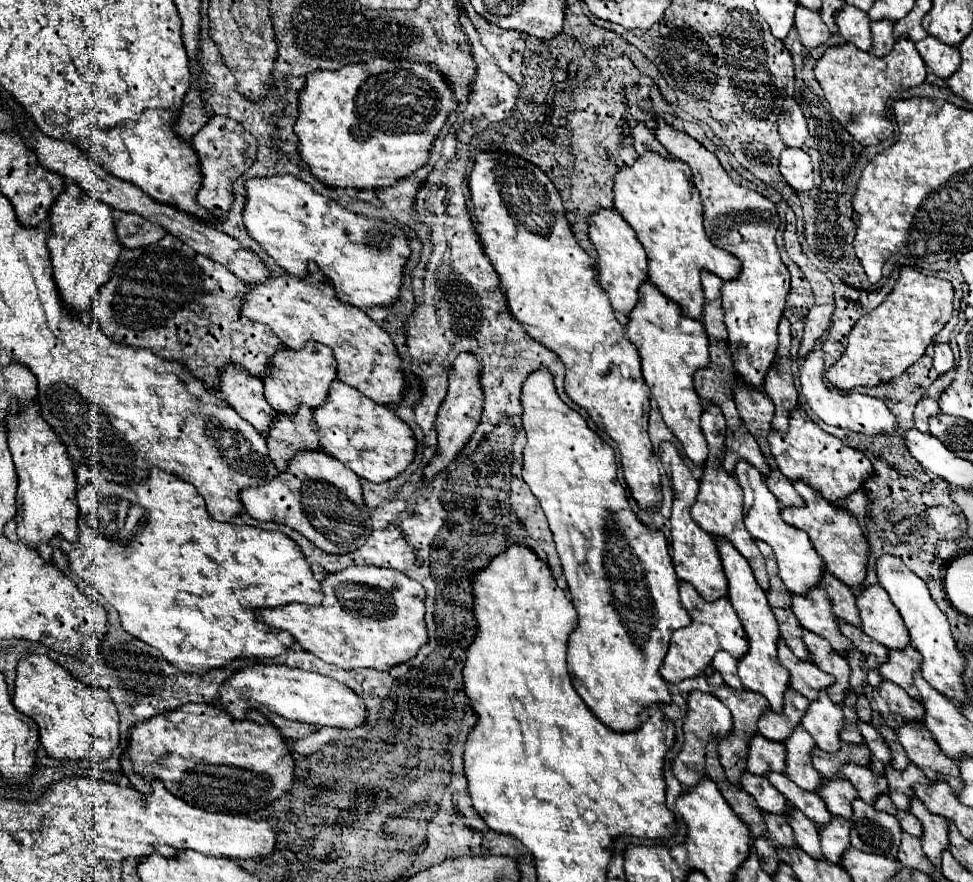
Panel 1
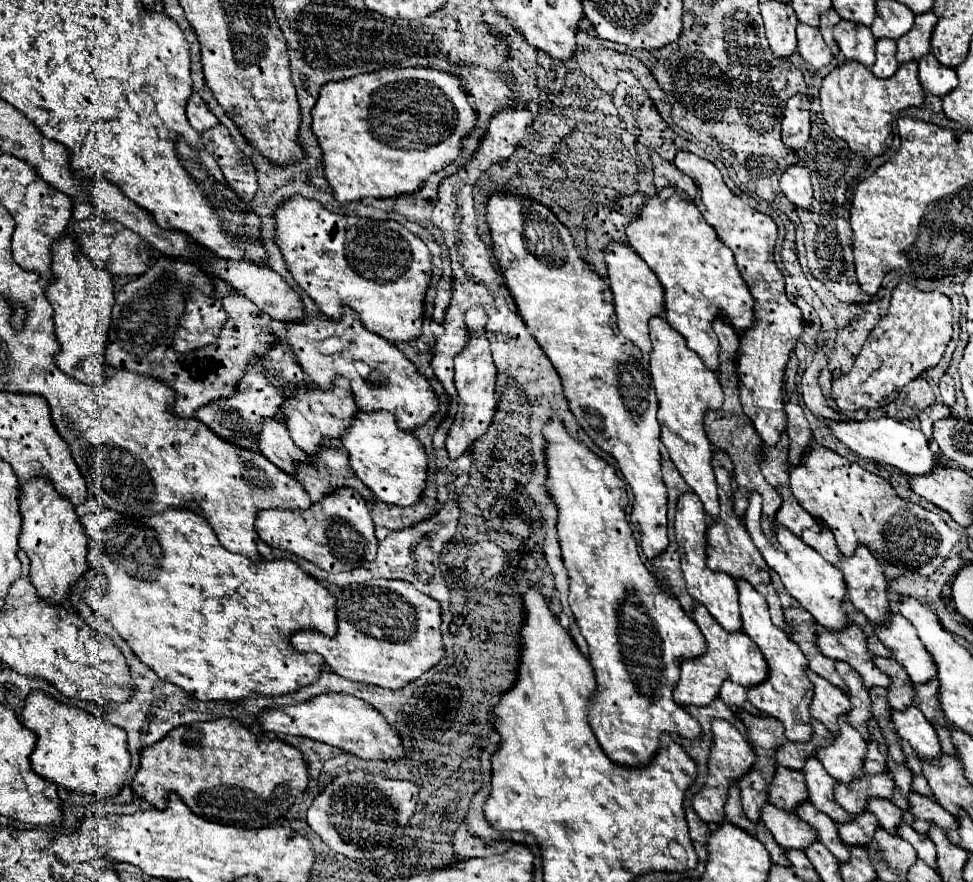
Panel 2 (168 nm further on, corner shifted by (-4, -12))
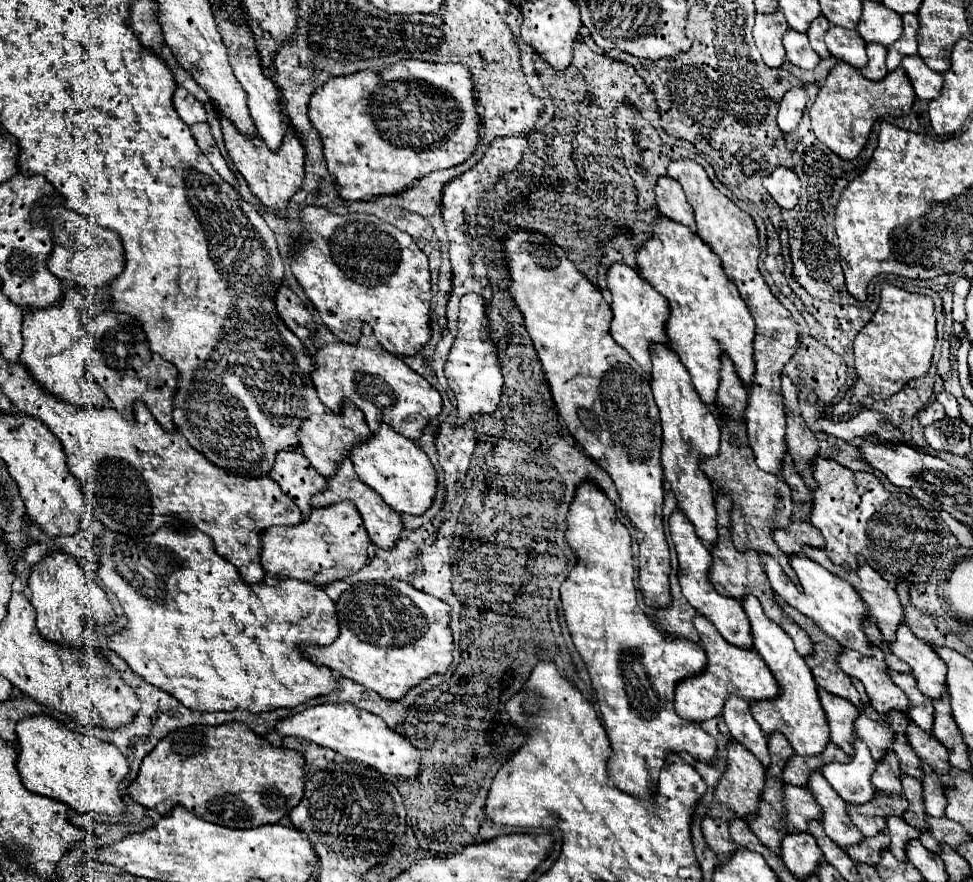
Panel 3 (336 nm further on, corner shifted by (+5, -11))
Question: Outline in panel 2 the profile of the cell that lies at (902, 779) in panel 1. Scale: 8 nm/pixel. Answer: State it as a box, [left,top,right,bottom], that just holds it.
[910,793,956,835]

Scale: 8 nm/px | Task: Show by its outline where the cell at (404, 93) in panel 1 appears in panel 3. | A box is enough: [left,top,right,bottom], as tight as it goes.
[309,60,479,202]

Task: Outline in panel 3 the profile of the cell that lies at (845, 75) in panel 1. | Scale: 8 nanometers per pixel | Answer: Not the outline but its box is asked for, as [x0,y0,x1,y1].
[809,62,915,160]

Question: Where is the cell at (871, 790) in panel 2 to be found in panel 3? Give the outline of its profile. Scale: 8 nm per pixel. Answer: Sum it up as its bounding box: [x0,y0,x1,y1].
[847,792,909,836]

